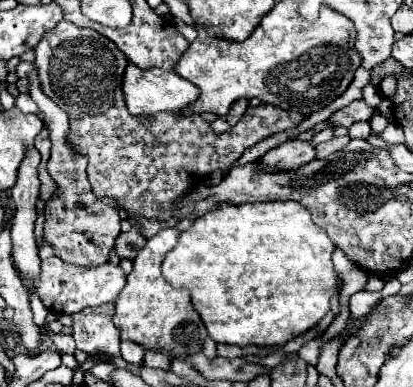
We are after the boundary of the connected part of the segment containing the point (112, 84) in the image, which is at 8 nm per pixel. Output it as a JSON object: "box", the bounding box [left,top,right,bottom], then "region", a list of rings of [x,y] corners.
{"box":[35,21,307,219],"region":[[[61,21],[59,25],[55,25],[55,29],[43,35],[43,39],[35,47],[35,65],[39,69],[39,81],[41,81],[43,93],[49,95],[69,115],[71,129],[69,129],[67,141],[73,145],[77,153],[87,157],[89,161],[87,175],[89,175],[89,183],[95,195],[113,197],[129,213],[137,213],[143,217],[169,219],[173,205],[181,199],[187,189],[196,187],[194,182],[196,177],[211,175],[217,169],[231,167],[247,147],[253,147],[255,143],[275,133],[295,129],[303,119],[307,119],[301,113],[295,113],[293,117],[291,111],[283,111],[279,107],[261,103],[255,109],[249,107],[235,127],[217,135],[211,131],[211,125],[201,115],[177,117],[175,113],[159,113],[159,115],[135,117],[127,111],[125,101],[123,101],[123,91],[121,91],[127,57],[123,57],[121,51],[107,37],[91,29],[81,29],[69,21]]]}

